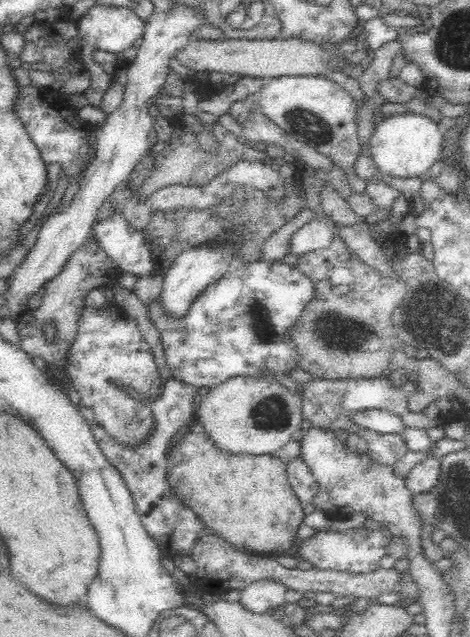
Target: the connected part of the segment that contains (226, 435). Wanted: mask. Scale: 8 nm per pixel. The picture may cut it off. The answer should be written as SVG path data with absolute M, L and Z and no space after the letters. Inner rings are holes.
M228 378L214 390L210 388L200 406L196 406L196 424L200 422L216 448L228 454L272 456L292 440L292 432L300 430L304 420L302 406L302 398L276 380Z

